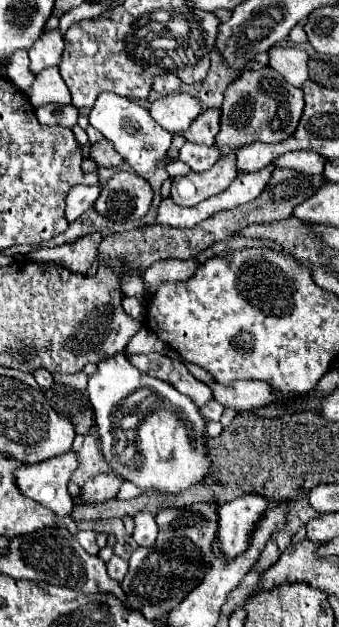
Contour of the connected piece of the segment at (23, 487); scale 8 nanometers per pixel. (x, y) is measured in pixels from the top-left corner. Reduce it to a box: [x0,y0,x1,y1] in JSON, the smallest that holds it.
[17,452,79,534]

